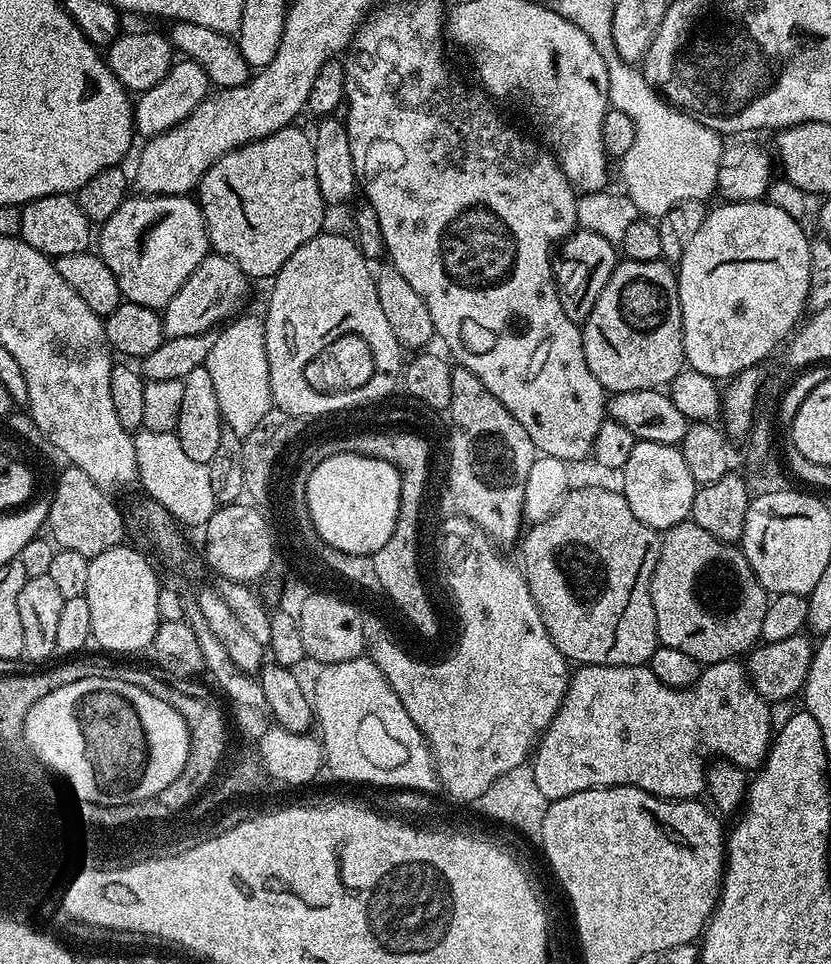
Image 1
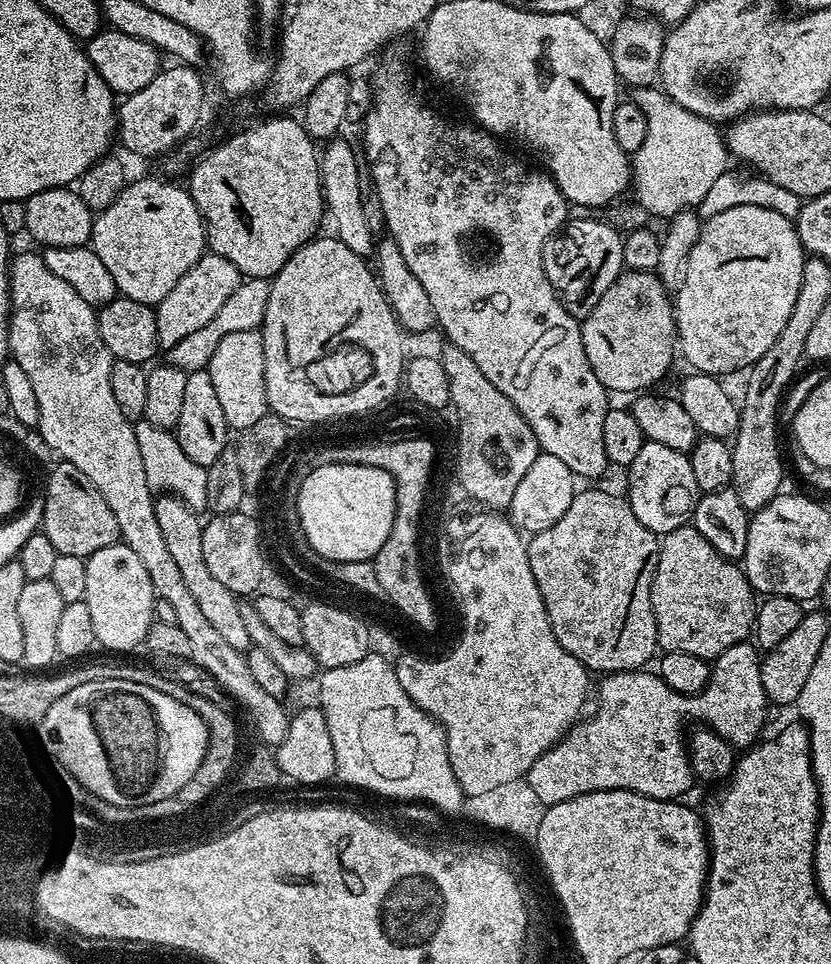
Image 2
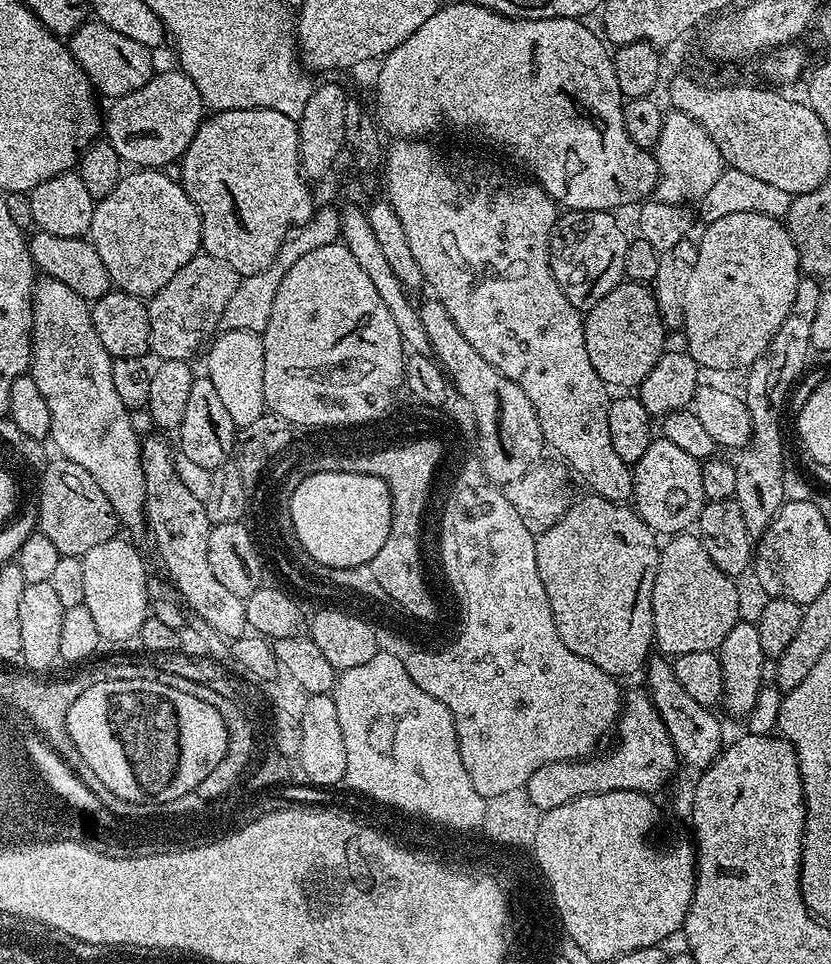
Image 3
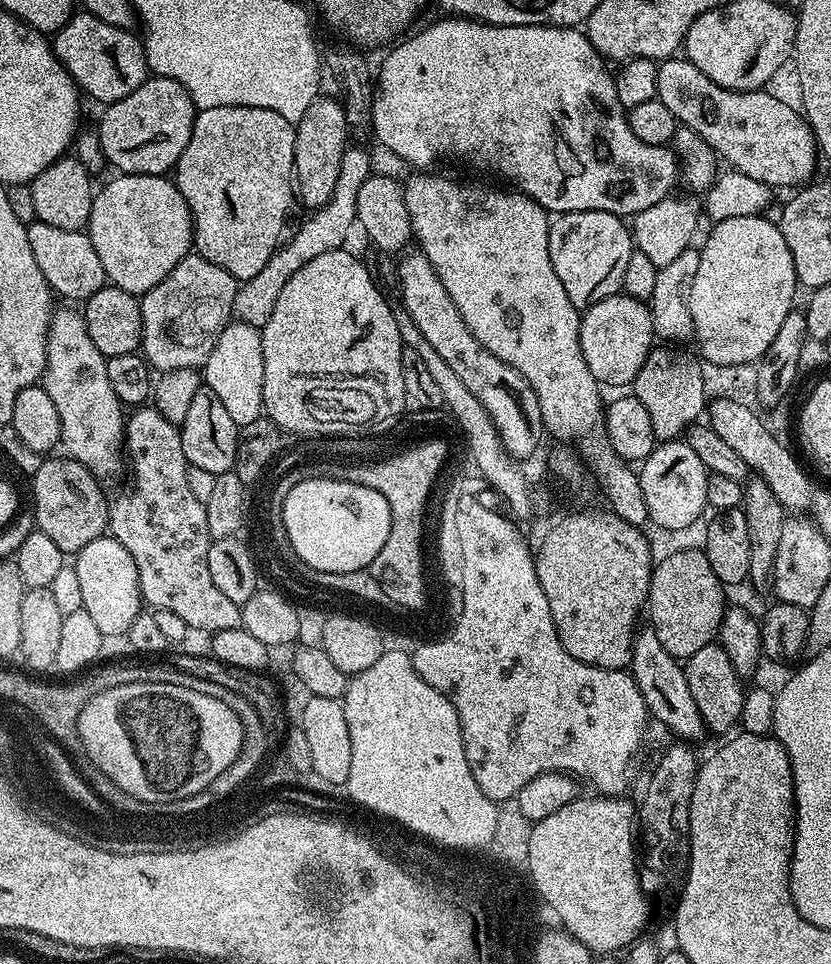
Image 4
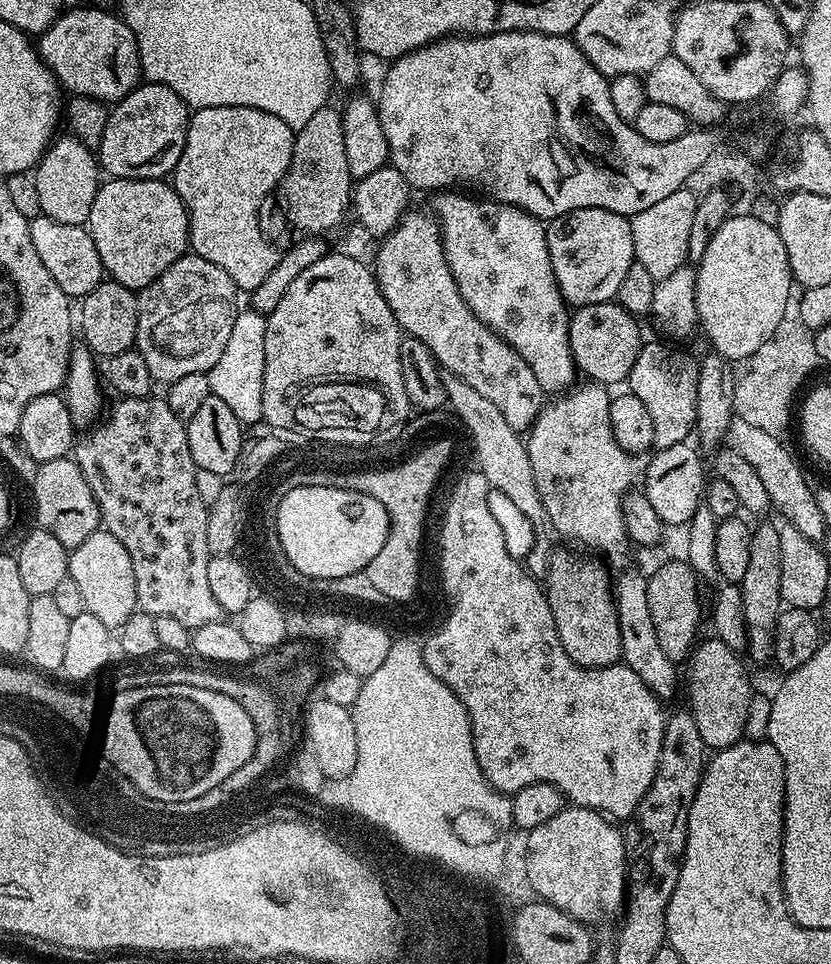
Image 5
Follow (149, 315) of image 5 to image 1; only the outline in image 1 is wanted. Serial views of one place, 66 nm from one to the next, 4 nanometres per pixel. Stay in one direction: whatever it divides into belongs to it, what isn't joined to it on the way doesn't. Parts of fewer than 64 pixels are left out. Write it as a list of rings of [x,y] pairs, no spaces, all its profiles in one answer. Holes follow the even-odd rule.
[[[215,254],[205,256],[194,274],[182,282],[182,290],[162,309],[165,337],[186,338],[186,334],[203,334],[223,325],[237,315],[236,307],[248,296],[248,284],[249,277],[230,258]]]

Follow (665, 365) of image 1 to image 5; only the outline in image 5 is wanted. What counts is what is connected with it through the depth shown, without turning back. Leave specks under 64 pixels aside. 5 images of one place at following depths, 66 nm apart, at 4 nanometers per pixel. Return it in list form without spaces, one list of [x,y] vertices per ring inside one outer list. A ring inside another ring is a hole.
[[[618,302],[579,305],[568,322],[570,350],[577,369],[583,375],[585,372],[589,381],[605,386],[620,384],[628,375],[631,377],[642,345],[640,324]]]

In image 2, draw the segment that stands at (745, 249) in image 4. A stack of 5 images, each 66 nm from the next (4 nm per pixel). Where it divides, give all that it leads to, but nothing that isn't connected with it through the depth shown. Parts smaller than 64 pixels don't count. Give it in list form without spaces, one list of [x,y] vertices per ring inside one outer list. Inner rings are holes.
[[[734,206],[733,209],[725,210],[722,214],[705,219],[702,225],[700,237],[694,243],[688,260],[683,265],[686,270],[686,282],[674,292],[678,348],[682,356],[685,356],[693,364],[691,367],[695,371],[724,378],[727,372],[736,372],[739,368],[751,369],[756,360],[762,358],[762,354],[766,354],[766,350],[770,350],[770,346],[774,346],[774,338],[778,338],[778,334],[782,334],[782,326],[786,326],[786,318],[790,318],[790,314],[794,310],[794,301],[798,298],[798,286],[802,286],[802,266],[806,259],[806,253],[800,245],[795,223],[787,220],[782,214],[775,213],[774,210],[763,209],[762,206]]]

